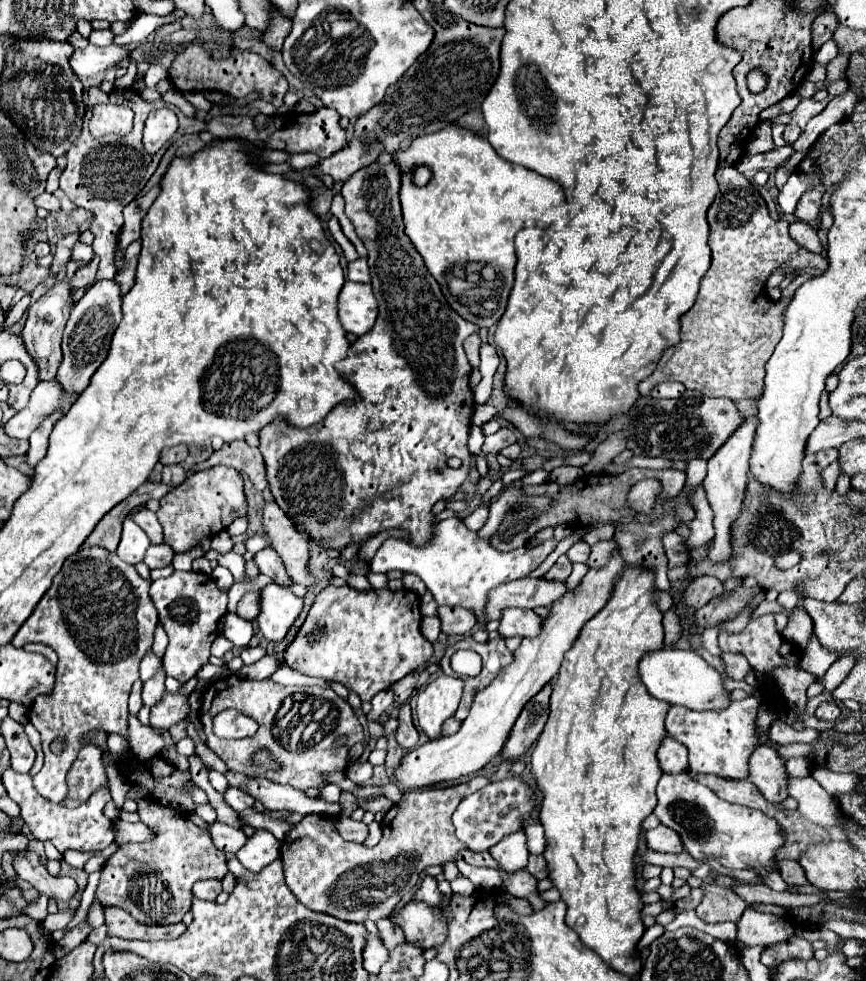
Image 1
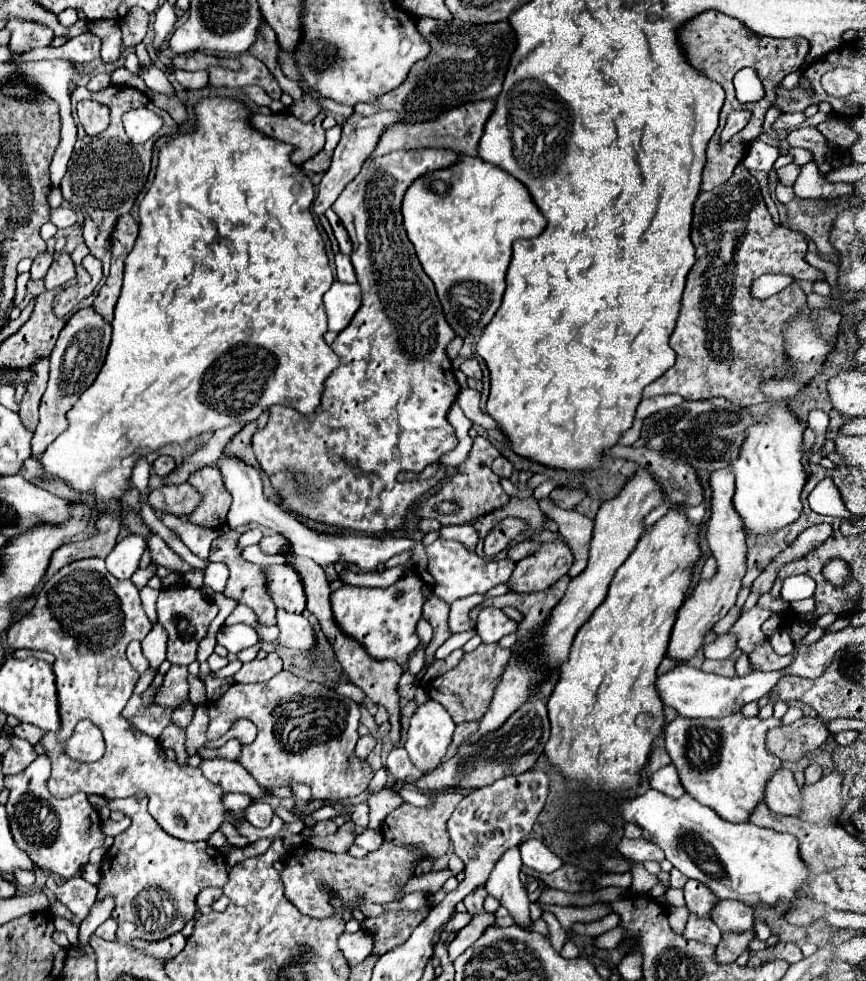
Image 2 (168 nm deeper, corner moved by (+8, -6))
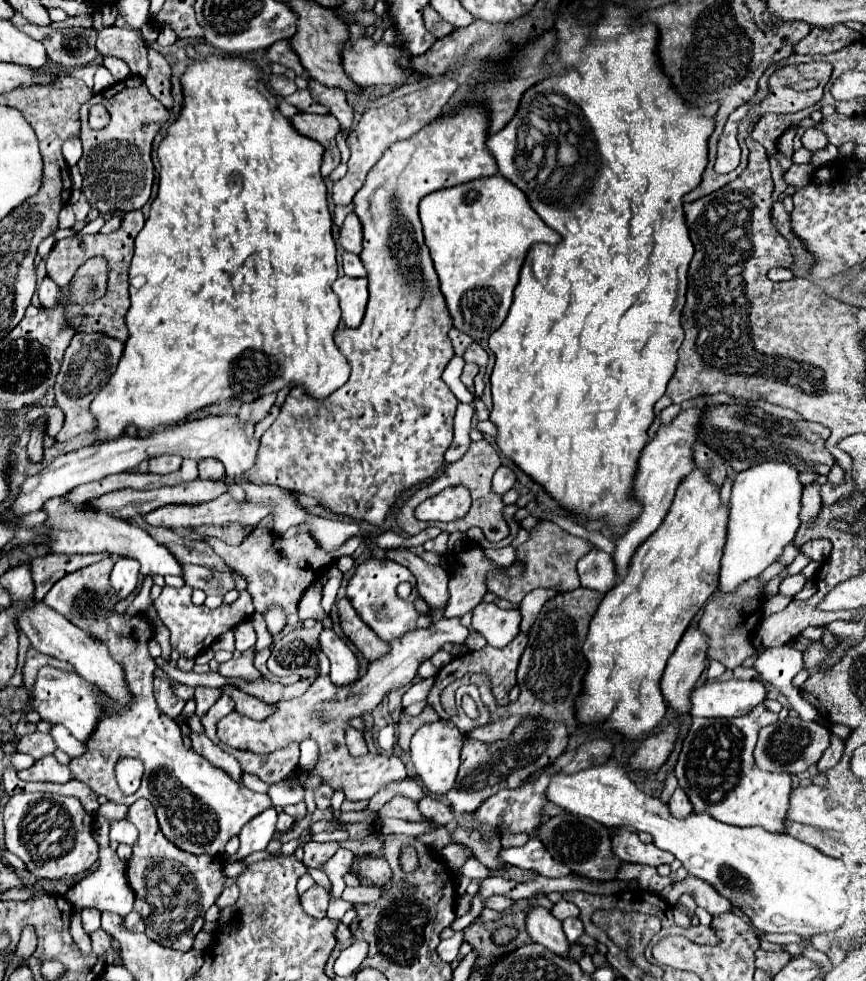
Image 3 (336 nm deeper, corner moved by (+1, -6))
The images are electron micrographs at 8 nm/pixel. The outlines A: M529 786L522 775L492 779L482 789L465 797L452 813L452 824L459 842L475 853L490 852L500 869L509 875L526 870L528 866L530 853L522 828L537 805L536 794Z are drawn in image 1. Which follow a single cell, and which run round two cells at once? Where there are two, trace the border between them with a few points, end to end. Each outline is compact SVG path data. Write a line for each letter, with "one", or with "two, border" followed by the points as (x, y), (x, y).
A: two, border (521, 830), (506, 835), (490, 851)

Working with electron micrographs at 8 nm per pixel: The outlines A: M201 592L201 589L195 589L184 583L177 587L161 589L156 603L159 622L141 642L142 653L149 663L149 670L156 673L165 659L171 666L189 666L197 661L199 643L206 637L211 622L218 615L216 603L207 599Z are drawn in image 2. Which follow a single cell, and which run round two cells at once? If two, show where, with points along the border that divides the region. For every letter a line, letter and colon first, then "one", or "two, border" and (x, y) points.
A: two, border (157, 624), (165, 631), (167, 636), (166, 658)

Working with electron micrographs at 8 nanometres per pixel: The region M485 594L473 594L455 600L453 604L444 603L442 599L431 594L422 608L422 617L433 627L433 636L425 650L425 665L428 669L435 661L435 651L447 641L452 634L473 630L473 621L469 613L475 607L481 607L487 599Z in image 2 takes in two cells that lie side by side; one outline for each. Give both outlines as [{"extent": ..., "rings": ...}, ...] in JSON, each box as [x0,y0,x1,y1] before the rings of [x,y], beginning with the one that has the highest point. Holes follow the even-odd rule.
[{"extent":[422,594,451,669],"rings":[[[431,594],[422,608],[422,617],[433,627],[433,636],[425,650],[425,665],[423,669],[428,669],[435,661],[435,651],[445,643],[451,636],[448,627],[450,604],[444,603],[442,599]]]},{"extent":[448,594,487,634],"rings":[[[473,594],[466,598],[455,600],[453,604],[450,604],[448,627],[451,630],[451,634],[473,630],[473,621],[471,621],[469,613],[475,607],[483,605],[483,601],[487,599],[485,596],[485,594]]]}]

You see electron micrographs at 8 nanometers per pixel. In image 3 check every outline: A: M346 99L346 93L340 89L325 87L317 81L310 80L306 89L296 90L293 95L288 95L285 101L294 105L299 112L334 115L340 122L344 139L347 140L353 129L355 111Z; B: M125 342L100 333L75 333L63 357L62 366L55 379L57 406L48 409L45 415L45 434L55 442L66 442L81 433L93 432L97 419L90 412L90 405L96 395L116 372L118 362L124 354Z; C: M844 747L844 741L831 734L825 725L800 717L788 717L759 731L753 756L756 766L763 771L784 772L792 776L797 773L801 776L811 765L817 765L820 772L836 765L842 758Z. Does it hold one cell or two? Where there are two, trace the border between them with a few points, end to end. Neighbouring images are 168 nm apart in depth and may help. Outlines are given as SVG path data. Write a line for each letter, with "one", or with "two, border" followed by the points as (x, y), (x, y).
A: two, border (309, 86), (310, 93), (330, 113)
B: two, border (57, 406), (62, 412), (64, 419), (54, 438)
C: two, border (831, 734), (829, 745), (817, 760), (817, 764)

